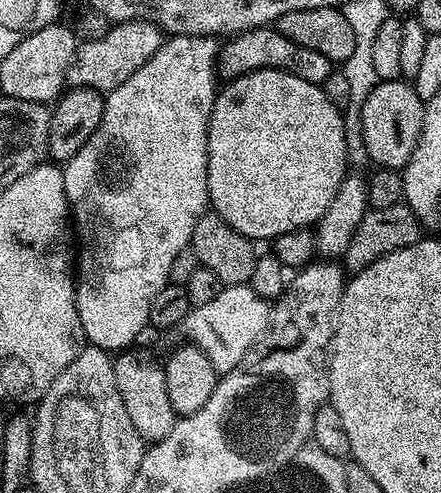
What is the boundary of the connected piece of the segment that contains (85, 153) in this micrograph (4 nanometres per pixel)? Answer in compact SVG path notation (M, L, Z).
M173 35L164 38L161 49L129 77L129 81L121 81L112 91L106 92L103 100L103 116L101 125L77 149L72 159L62 164L65 177L65 197L69 208L70 218L73 220L74 230L77 232L77 278L75 280L75 300L77 301L77 313L81 317L81 329L85 329L85 337L88 344L100 347L108 353L123 353L127 347L143 330L149 327L149 305L153 305L153 297L161 293L169 282L169 268L173 266L173 257L177 253L188 250L193 233L193 225L202 215L208 214L209 200L207 198L207 130L209 129L209 117L215 104L217 86L217 64L219 62L218 38L210 35Z

